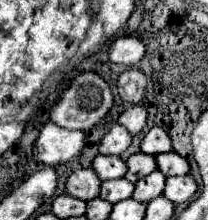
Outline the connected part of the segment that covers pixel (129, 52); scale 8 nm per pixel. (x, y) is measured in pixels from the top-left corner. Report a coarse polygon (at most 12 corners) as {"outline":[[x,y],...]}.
{"outline":[[121,36],[109,46],[109,60],[133,66],[145,56],[137,36]]}

